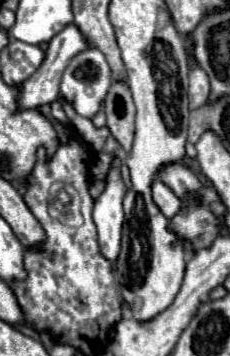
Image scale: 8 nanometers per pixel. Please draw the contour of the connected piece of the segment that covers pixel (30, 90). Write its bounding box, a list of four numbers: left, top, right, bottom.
[19,23,89,109]

